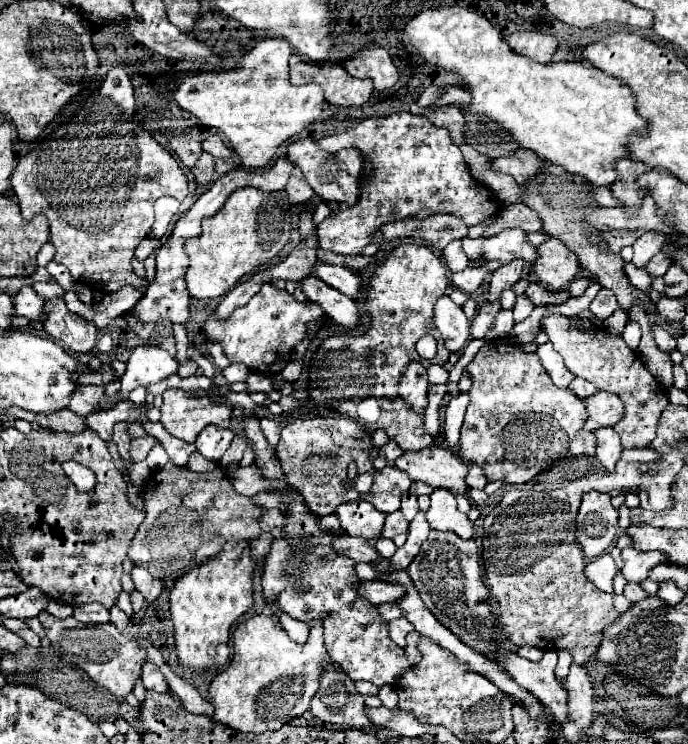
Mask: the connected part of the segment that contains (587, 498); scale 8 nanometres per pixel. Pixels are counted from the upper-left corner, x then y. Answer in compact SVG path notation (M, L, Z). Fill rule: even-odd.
M591 491L583 495L577 515L577 541L585 557L601 555L619 535L619 513L607 493Z

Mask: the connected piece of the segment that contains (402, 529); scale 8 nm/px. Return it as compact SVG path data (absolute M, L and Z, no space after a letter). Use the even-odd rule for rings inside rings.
M393 511L393 513L387 513L385 525L383 525L383 531L381 531L379 537L389 537L389 539L393 539L393 537L399 535L399 533L407 533L407 529L409 529L409 523L405 521L403 513L401 513L401 511Z

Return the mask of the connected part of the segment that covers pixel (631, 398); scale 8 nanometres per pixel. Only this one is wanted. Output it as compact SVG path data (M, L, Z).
M551 313L541 319L541 331L549 337L553 347L561 353L565 359L565 365L569 371L577 377L583 377L591 381L597 389L615 393L623 405L625 413L619 423L615 423L615 431L621 435L621 443L625 449L637 449L645 447L655 437L657 421L663 413L663 409L669 405L665 391L661 383L647 371L647 367L641 363L639 355L625 345L621 337L615 337L607 333L603 327L593 329L577 329L567 317Z

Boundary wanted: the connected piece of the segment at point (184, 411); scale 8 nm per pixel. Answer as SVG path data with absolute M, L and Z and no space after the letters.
M167 389L161 405L161 425L177 439L195 443L197 435L209 425L229 427L231 409L221 403L213 403L207 395L193 397L179 389Z

